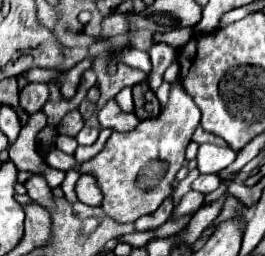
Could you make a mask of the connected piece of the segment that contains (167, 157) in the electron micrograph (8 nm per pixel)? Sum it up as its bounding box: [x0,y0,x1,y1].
[80,82,200,224]

